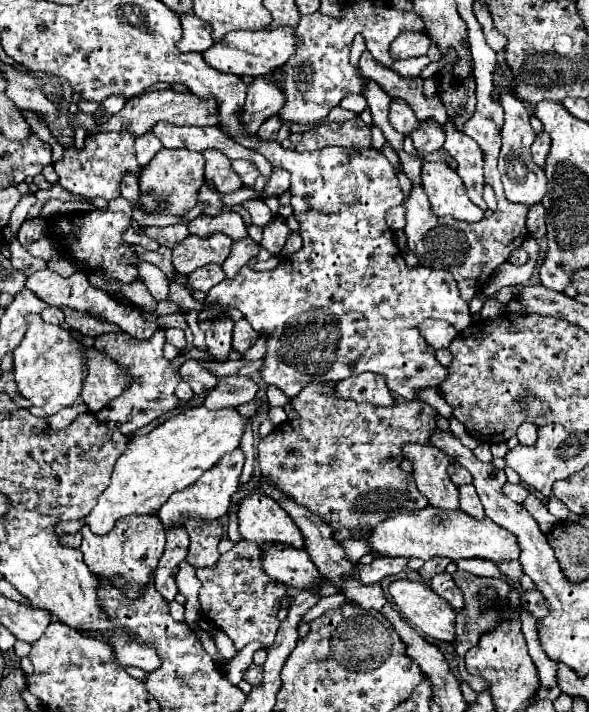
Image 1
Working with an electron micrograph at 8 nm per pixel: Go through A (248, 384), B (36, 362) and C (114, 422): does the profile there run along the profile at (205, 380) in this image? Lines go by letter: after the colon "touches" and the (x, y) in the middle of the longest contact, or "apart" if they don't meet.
A: touches (214, 387)
B: apart
C: touches (178, 373)

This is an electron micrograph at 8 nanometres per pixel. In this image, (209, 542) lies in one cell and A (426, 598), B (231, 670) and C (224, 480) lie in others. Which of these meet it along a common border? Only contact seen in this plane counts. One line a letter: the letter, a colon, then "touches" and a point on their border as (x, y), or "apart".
A: apart
B: apart
C: touches (201, 520)

